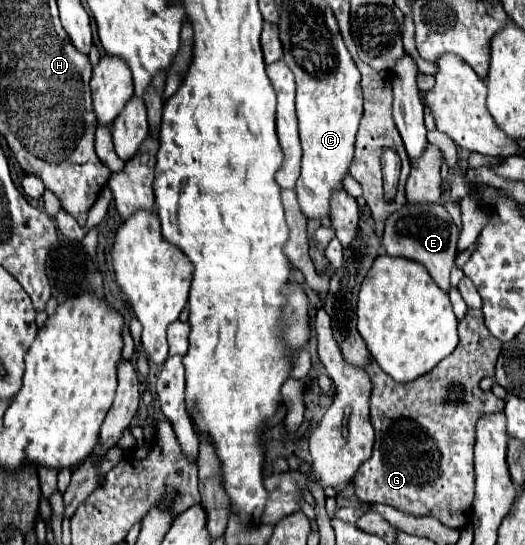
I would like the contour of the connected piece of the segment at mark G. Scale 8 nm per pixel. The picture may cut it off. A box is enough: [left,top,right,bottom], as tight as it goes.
[352,309,504,529]

